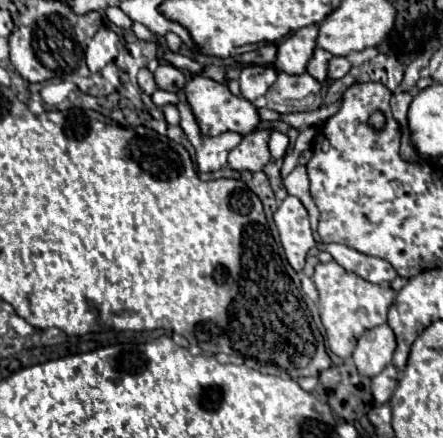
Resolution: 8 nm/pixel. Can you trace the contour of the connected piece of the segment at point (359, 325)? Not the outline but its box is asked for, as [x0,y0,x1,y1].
[313,261,393,359]

